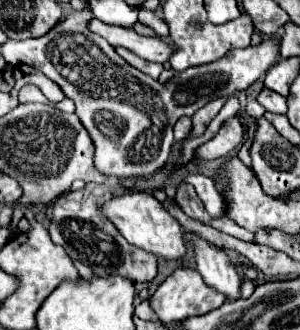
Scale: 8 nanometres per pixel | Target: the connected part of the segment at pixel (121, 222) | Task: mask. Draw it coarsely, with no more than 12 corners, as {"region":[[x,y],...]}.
{"region":[[150,193],[104,203],[132,245],[182,259],[180,223]]}

